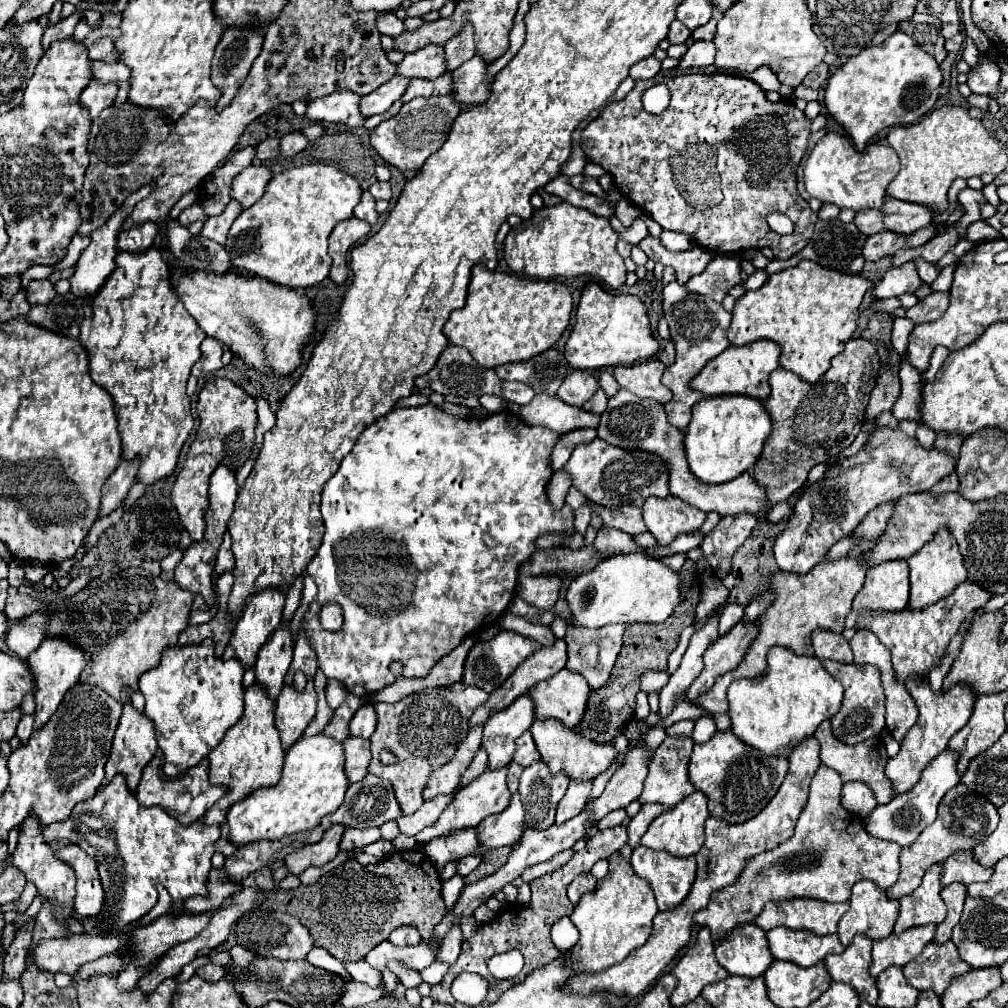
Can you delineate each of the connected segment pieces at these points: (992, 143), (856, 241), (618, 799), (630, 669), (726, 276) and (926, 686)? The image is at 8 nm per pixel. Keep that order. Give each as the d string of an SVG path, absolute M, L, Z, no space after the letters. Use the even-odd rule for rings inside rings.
M957 105L939 107L915 125L891 129L887 141L901 159L901 171L889 183L887 195L899 201L925 205L935 215L949 207L947 191L957 177L969 179L983 173L997 175L1007 165L1007 149L987 133L979 119L971 119L967 109Z
M831 219L831 221L817 221L815 225L815 233L813 233L813 241L809 241L805 245L805 249L801 253L795 253L793 257L789 257L787 260L773 259L771 263L767 265L767 273L769 275L775 273L775 271L781 271L781 269L787 269L787 267L795 267L799 261L803 259L809 259L809 261L815 261L819 263L821 267L827 267L827 269L835 269L835 271L841 271L841 273L861 273L863 269L863 257L861 257L861 249L863 249L863 243L865 243L865 235L861 231L855 229L853 223L843 223L839 219Z
M637 741L635 747L625 755L623 765L609 779L603 795L593 801L595 823L607 813L627 807L643 791L643 781L647 777L647 765L655 751L649 751L643 741Z
M687 559L679 573L681 573L681 577L685 577L685 585L681 589L681 603L677 605L673 615L667 621L663 621L661 625L641 625L641 623L627 625L625 635L623 635L623 647L621 647L621 653L615 661L615 667L611 671L609 681L601 689L591 691L591 695L589 695L587 709L583 713L583 719L575 727L575 731L579 735L591 739L597 745L615 745L617 733L635 715L635 695L639 691L641 675L645 671L651 671L651 669L659 669L659 671L667 669L667 657L677 647L681 631L687 625L691 625L695 619L695 607L699 603L699 591L701 591L699 581L697 581L695 563L691 559Z
M717 255L705 269L705 273L691 277L687 287L693 293L701 293L701 295L709 295L715 301L723 301L723 297L727 295L727 291L735 285L741 283L741 265L737 257L731 255Z
M913 675L913 677L907 677L905 689L909 691L909 695L913 697L913 701L919 709L919 719L903 737L899 755L889 759L887 767L885 767L885 775L895 785L897 795L903 791L909 791L919 781L921 771L931 763L931 759L935 759L941 751L947 749L951 735L957 733L969 721L969 717L973 713L973 705L975 705L975 691L965 683L957 683L949 691L943 691L943 689L933 691L927 677Z

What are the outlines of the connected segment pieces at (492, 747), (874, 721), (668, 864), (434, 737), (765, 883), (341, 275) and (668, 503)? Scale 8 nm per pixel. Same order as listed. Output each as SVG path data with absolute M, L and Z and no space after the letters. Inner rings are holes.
M521 695L513 705L497 711L483 725L481 747L487 751L489 769L501 769L511 763L517 749L515 739L525 733L533 723L533 701Z
M821 661L821 663L829 673L835 673L835 677L845 687L843 707L831 719L833 735L839 741L845 741L845 743L851 743L851 745L879 735L885 729L885 693L883 693L879 669L873 667L873 665L857 665L857 663L851 663L851 665L837 663L837 661Z
M643 845L633 851L631 865L639 877L651 883L659 911L675 909L689 895L697 869L695 857L673 857Z
M461 683L453 685L453 689L423 689L391 705L375 703L377 727L370 738L373 759L369 765L369 773L387 779L393 785L403 815L411 815L421 807L423 787L429 779L429 773L433 769L439 769L441 765L445 765L445 761L449 761L449 757L453 757L457 745L467 733L469 717L487 699L489 695L485 691ZM399 729L403 729L403 737L399 734ZM386 748L397 757L392 765L383 765L379 761L379 753Z
M821 765L811 781L811 793L793 837L771 851L747 859L741 877L733 885L715 891L709 905L695 913L695 923L709 927L717 941L739 923L753 921L769 901L803 895L827 903L841 903L849 901L851 887L861 879L875 881L881 889L889 889L899 877L901 847L893 841L871 837L865 831L865 821L843 809L839 797L841 787L843 781L837 777L837 771Z
M351 217L351 219L335 225L335 229L329 235L329 255L333 259L329 277L333 283L337 283L337 285L345 283L345 279L349 275L347 255L349 255L351 247L355 247L369 231L371 231L371 227L357 217Z
M673 495L665 499L649 497L649 501L643 505L643 519L659 545L669 545L677 533L697 531L705 517L707 513L703 513L699 507L689 505Z

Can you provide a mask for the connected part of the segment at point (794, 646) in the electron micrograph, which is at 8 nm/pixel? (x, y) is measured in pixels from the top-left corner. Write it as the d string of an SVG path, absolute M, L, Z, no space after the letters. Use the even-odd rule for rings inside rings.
M845 557L839 561L819 563L807 575L777 571L777 575L773 575L773 581L771 581L771 589L775 589L777 601L761 615L759 635L755 637L745 659L739 663L737 669L733 669L725 675L719 675L715 685L709 689L709 693L701 695L697 701L693 701L693 705L701 707L713 715L725 713L729 709L727 697L725 697L729 683L735 679L755 679L755 677L763 675L763 671L767 667L765 655L773 645L783 645L783 647L795 651L797 655L813 655L811 633L815 629L825 629L831 633L843 633L845 617L851 611L851 603L863 585L865 573L867 573L865 563L859 563L857 559L847 561Z

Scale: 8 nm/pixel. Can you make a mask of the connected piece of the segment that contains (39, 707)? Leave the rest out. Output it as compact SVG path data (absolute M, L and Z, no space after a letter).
M43 639L39 649L29 655L27 663L31 667L31 673L35 675L35 729L41 729L57 711L65 693L79 681L79 675L87 663L85 655L65 639Z

